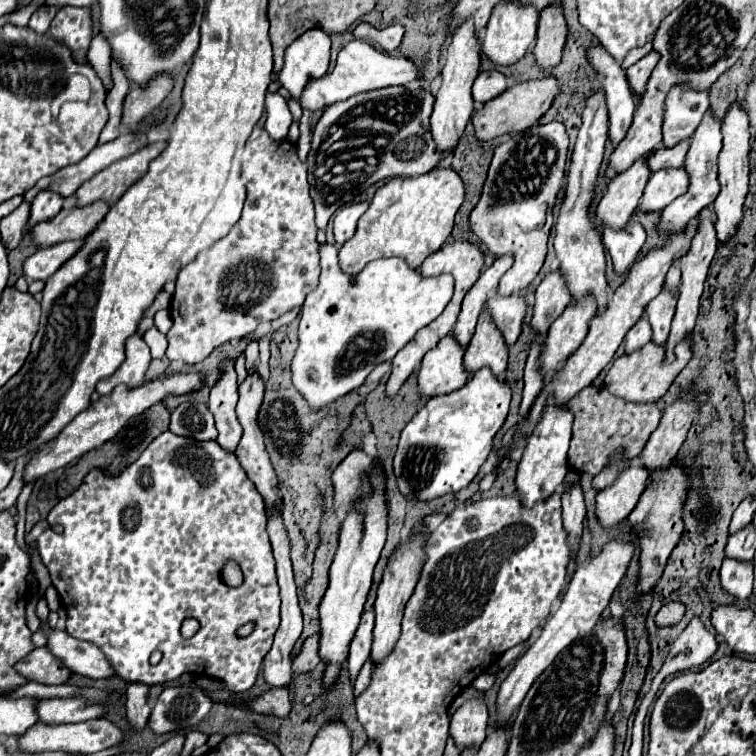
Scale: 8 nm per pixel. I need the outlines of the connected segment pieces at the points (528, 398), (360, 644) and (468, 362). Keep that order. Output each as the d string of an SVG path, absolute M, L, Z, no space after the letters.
M534 339L528 361L526 361L526 369L524 369L524 397L522 397L522 405L520 405L520 415L526 415L530 405L534 403L534 399L538 397L538 393L544 387L544 379L538 373L538 363L536 357L540 353L540 339Z
M364 611L360 627L350 643L350 655L348 655L348 671L350 671L350 681L354 685L362 665L366 663L372 647L372 629L374 629L374 611Z
M484 311L478 319L476 333L464 355L464 369L468 373L476 373L480 367L490 367L490 371L500 377L506 371L508 349L506 343L492 323L490 315Z

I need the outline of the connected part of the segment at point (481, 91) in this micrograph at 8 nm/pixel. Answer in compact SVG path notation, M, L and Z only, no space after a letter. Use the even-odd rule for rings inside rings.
M482 71L474 81L472 95L474 95L474 101L486 103L486 101L498 97L500 93L504 93L506 89L508 89L508 81L506 81L504 73L500 73L500 71Z

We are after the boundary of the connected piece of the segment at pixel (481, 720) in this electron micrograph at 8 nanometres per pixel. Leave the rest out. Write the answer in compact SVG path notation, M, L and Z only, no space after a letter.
M466 701L450 721L450 737L458 749L480 747L486 739L488 709L484 701Z

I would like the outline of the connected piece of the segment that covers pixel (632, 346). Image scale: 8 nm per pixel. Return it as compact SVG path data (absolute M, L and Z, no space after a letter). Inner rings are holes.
M646 315L626 333L626 339L624 339L624 347L626 347L626 353L632 353L640 347L644 347L646 343L650 343L650 337L652 337L652 329L650 329L650 323L646 319Z

